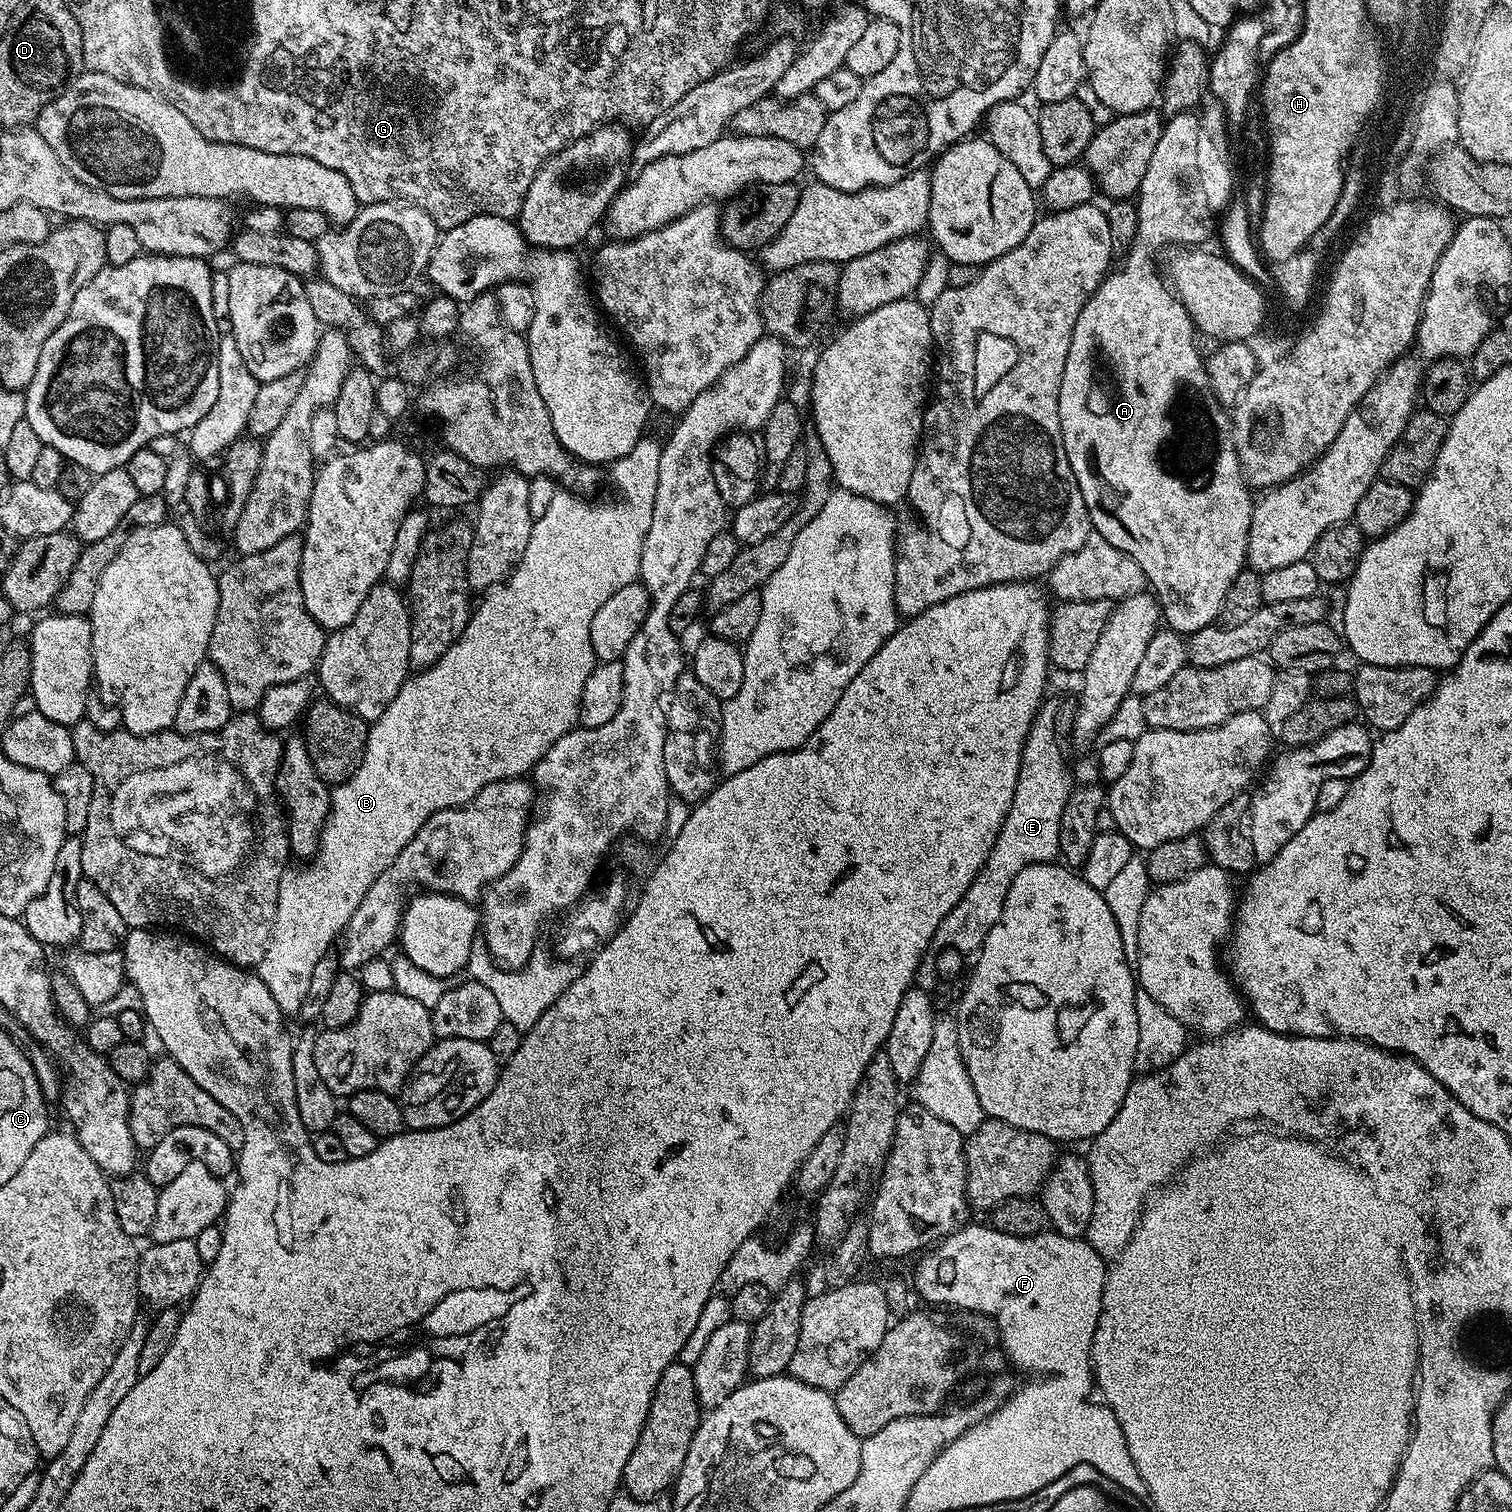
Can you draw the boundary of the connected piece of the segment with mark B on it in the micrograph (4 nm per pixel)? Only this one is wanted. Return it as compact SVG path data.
M642 438L620 460L612 461L610 471L612 471L612 484L616 487L616 492L620 495L620 500L592 500L596 498L585 498L571 490L557 490L554 498L550 501L550 506L541 517L533 519L530 542L526 542L526 554L516 567L512 569L508 579L503 584L497 584L495 588L489 588L483 593L484 601L475 605L474 611L469 615L466 630L452 643L450 650L438 658L429 668L419 669L415 674L409 675L404 684L398 690L398 694L386 706L386 710L381 716L371 721L368 729L368 741L366 742L366 754L360 759L358 770L354 770L354 778L350 778L344 784L335 785L331 789L332 806L328 810L328 817L324 823L324 828L320 832L320 844L316 848L316 855L311 861L309 868L295 868L289 866L282 874L280 885L278 886L278 898L276 899L276 916L272 920L272 937L268 939L266 954L258 966L258 974L262 982L274 994L274 1002L278 1002L280 1011L285 1014L299 1013L302 1006L302 998L306 994L306 986L310 986L310 974L314 974L314 966L323 956L329 955L328 948L337 943L338 937L343 933L344 928L350 922L354 910L366 898L366 890L374 886L374 882L382 873L394 862L394 858L422 830L422 826L435 812L441 812L447 808L460 808L466 802L470 802L490 782L499 780L514 780L531 773L536 763L544 758L544 755L562 738L566 733L577 727L580 718L580 699L582 698L582 686L586 686L586 678L590 678L592 669L596 667L598 661L594 654L594 646L590 642L590 622L594 622L594 614L598 614L598 606L614 594L614 590L622 590L622 586L630 586L637 583L640 575L640 559L642 558L642 542L650 530L650 518L654 510L654 494L658 490L658 458L662 447L661 441L648 440Z

